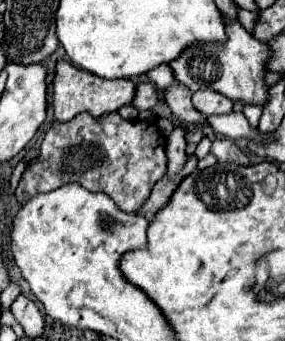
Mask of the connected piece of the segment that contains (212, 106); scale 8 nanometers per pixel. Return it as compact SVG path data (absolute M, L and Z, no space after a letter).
M209 88L205 90L197 90L193 94L193 106L205 114L205 116L213 116L213 114L229 114L233 110L233 102L227 100L223 94L217 94Z

